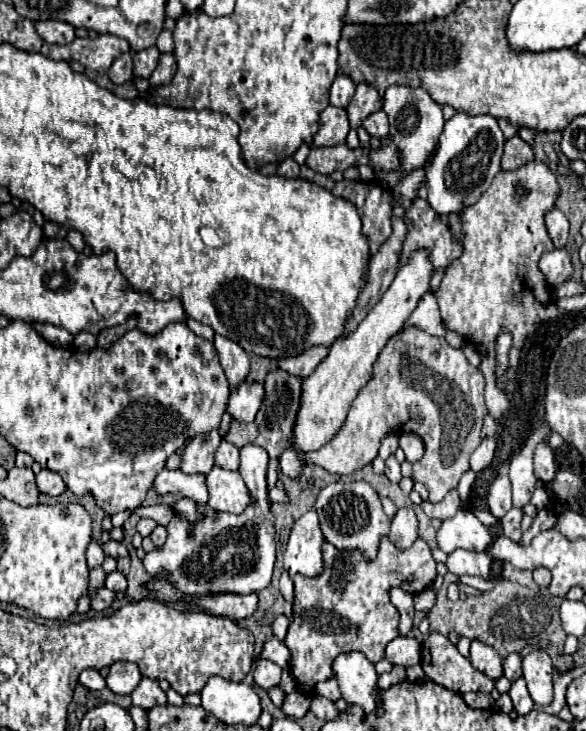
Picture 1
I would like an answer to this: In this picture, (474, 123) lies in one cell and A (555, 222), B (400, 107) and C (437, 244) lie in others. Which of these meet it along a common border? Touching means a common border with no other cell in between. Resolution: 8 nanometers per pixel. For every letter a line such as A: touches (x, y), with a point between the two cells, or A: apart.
A: apart
B: touches (436, 141)
C: touches (431, 207)

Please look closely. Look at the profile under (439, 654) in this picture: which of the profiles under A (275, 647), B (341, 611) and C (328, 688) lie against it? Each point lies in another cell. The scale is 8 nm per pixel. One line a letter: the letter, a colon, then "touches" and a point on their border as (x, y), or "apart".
A: apart
B: apart
C: apart

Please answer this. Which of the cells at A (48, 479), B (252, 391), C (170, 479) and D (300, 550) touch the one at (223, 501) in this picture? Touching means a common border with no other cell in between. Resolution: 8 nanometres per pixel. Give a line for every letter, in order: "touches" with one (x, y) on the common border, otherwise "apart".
A: apart
B: apart
C: touches (207, 488)
D: apart

